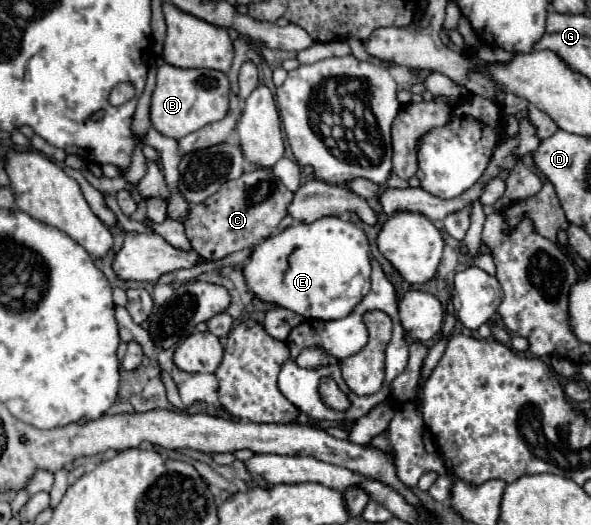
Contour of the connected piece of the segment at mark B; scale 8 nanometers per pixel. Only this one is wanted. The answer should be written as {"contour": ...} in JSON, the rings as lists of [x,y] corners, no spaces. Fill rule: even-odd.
{"contour":[[[169,63],[157,67],[157,83],[151,95],[151,125],[165,137],[181,139],[207,123],[223,119],[229,107],[227,75],[213,69],[181,69]]]}

